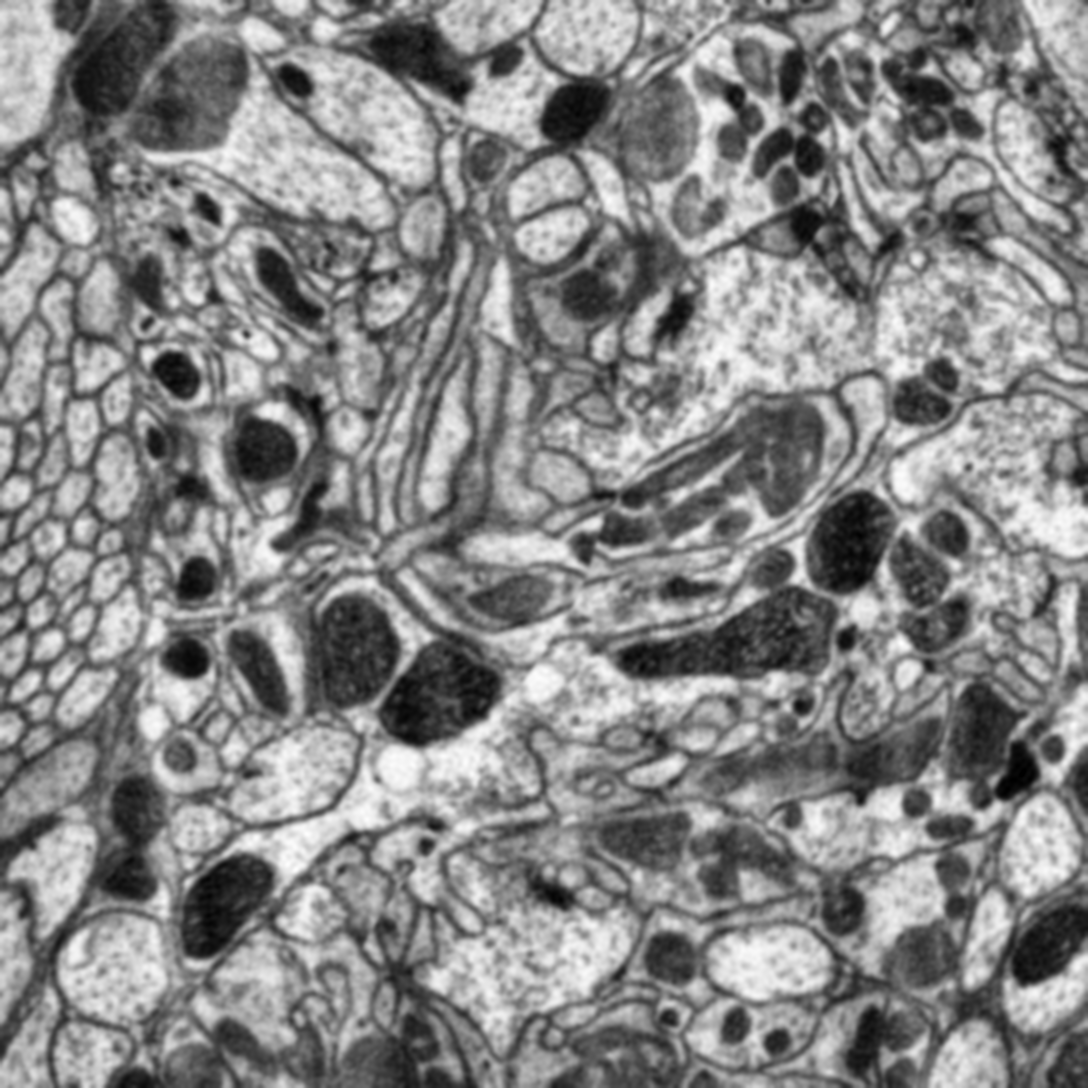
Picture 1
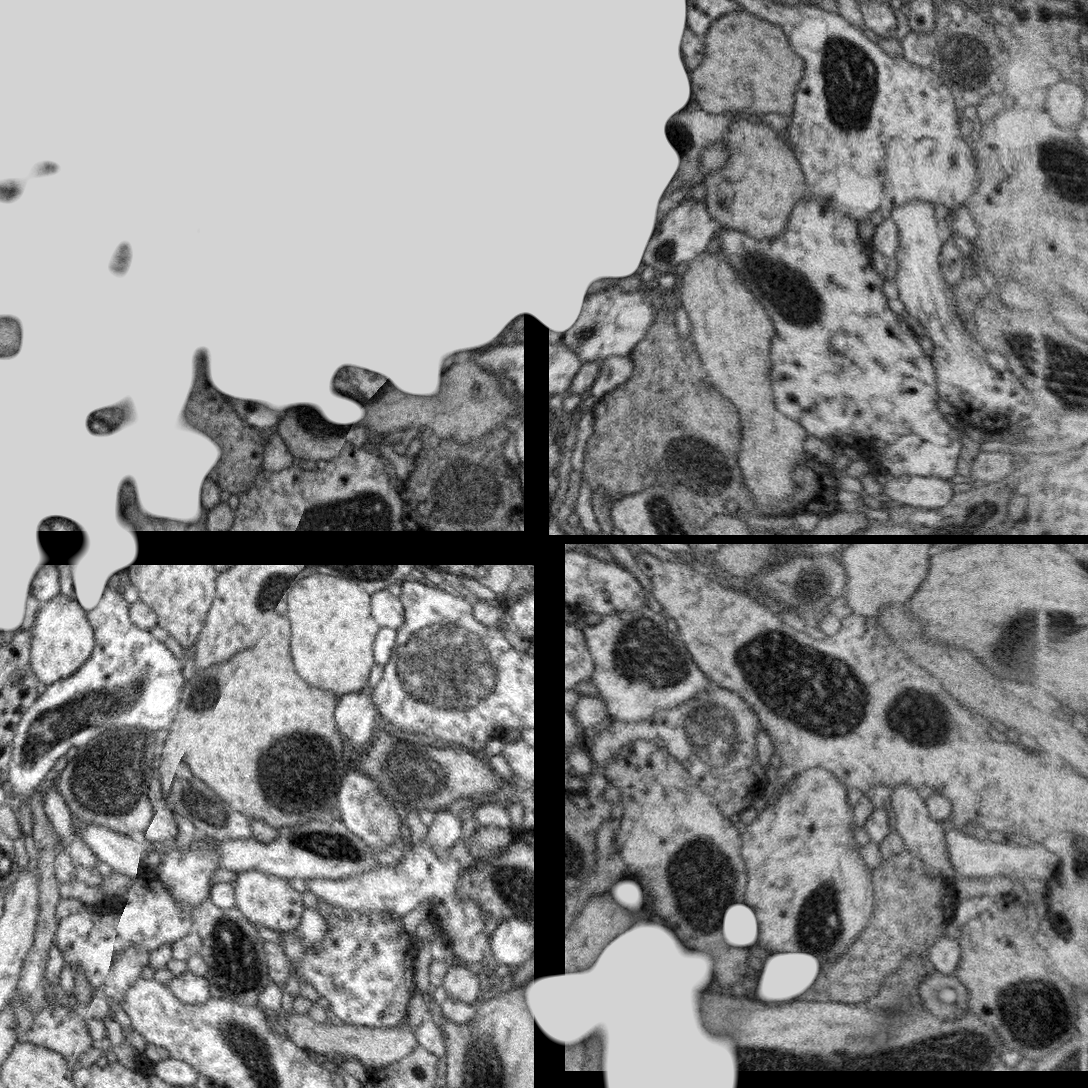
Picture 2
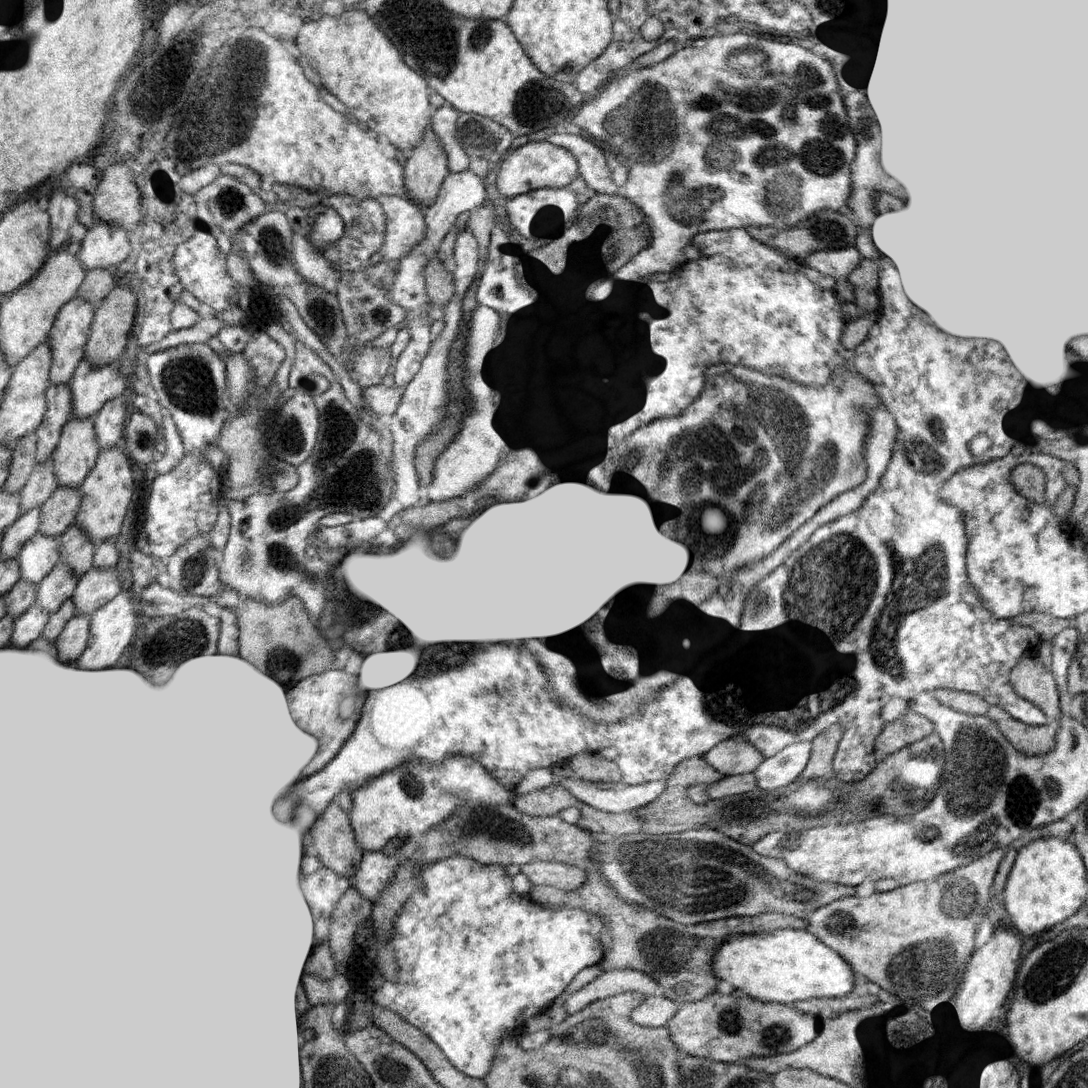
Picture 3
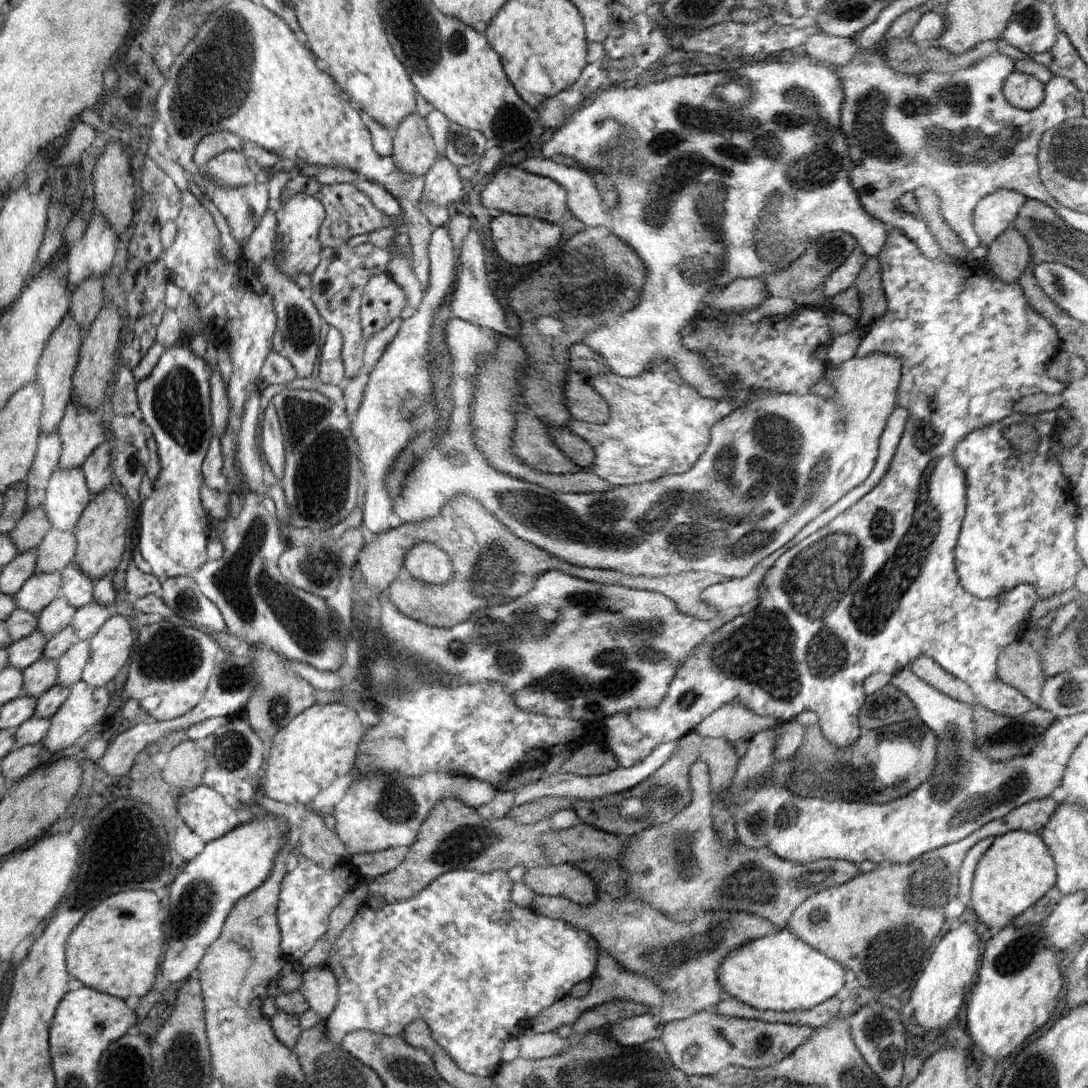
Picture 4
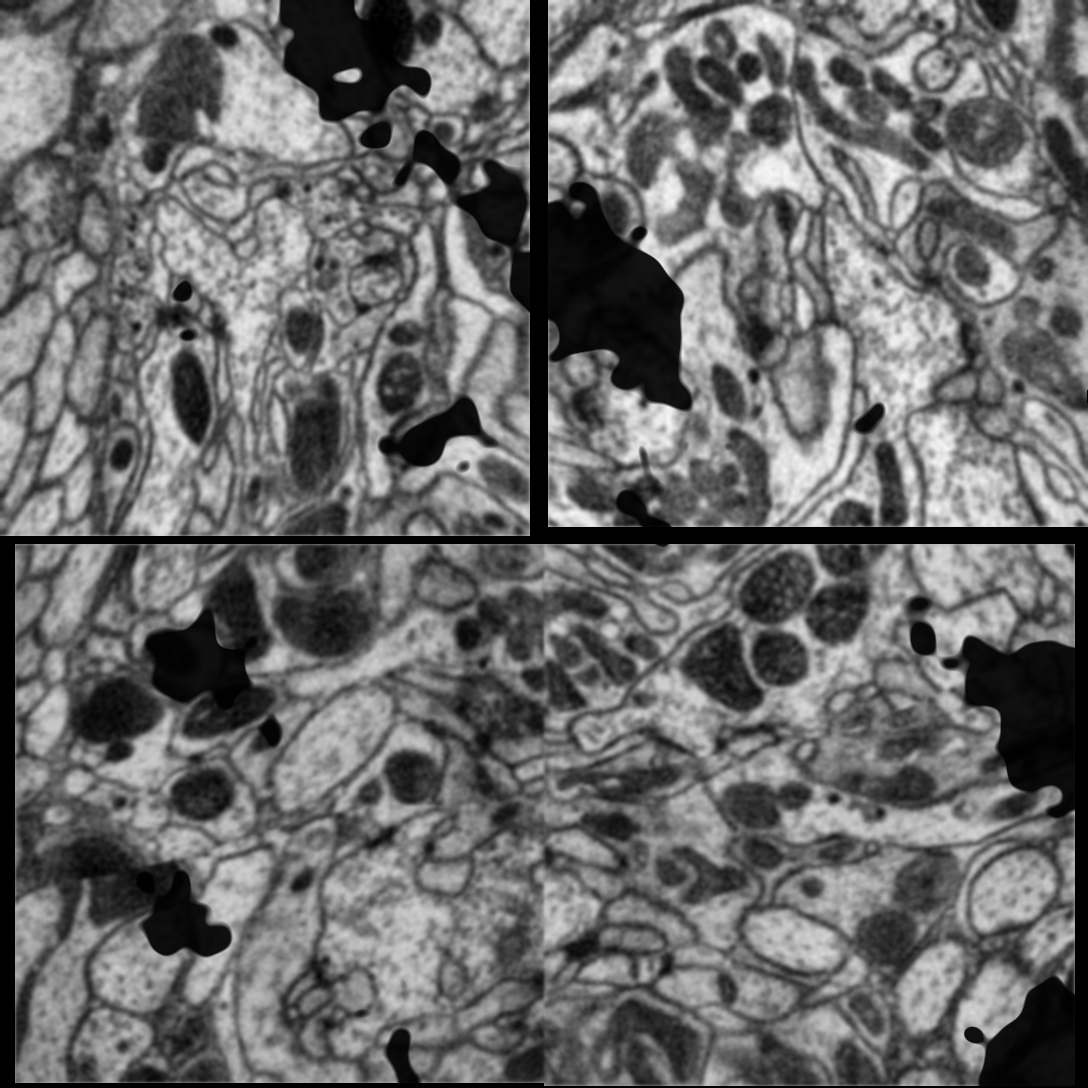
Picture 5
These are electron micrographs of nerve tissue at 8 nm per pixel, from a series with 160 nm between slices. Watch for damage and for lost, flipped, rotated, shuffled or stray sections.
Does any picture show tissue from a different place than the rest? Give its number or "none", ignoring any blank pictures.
2

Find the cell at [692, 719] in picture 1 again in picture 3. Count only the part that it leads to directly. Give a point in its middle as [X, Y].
[814, 800]

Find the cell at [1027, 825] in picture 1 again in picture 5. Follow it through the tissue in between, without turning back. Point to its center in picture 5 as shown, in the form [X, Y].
[1015, 890]

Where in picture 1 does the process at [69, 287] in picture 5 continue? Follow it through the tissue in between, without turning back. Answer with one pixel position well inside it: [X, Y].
[73, 220]

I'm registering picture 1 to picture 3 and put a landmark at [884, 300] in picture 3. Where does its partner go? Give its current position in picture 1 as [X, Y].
[874, 271]

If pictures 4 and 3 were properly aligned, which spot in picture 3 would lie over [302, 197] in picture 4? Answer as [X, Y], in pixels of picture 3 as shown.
[316, 213]

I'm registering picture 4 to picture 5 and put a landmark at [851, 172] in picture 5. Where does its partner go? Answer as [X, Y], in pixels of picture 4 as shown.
[918, 202]

